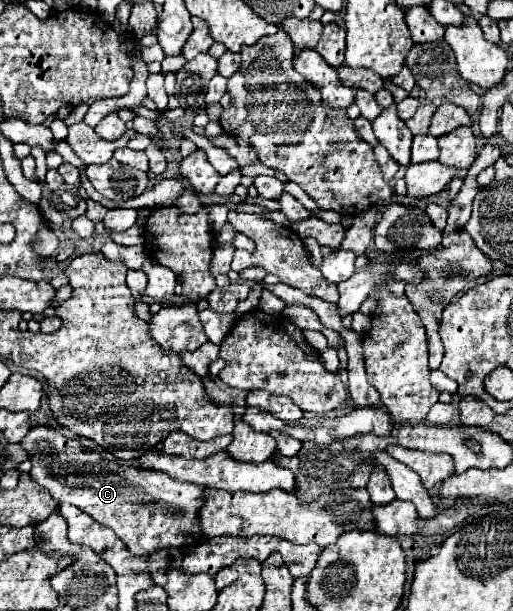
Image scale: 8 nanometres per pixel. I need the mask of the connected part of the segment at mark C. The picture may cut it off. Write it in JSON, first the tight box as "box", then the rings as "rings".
{"box":[20,428,206,556],"rings":[[[32,428],[20,444],[30,456],[34,482],[44,486],[56,502],[70,502],[112,528],[134,556],[146,556],[160,548],[198,546],[206,540],[198,522],[198,512],[206,500],[204,486],[178,482],[156,470],[106,460],[100,452],[88,450],[80,440],[70,440],[56,428]]]}

